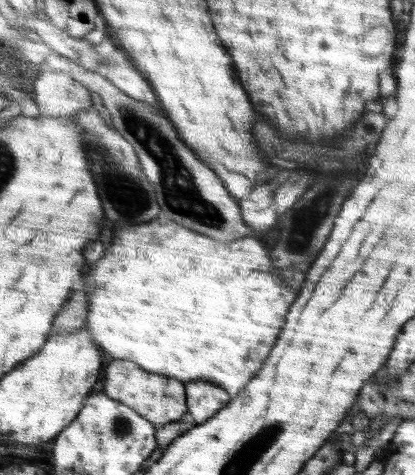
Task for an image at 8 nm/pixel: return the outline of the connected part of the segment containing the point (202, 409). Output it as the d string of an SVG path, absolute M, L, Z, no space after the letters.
M208 381L187 383L187 404L191 419L201 424L213 418L230 402L230 393Z

